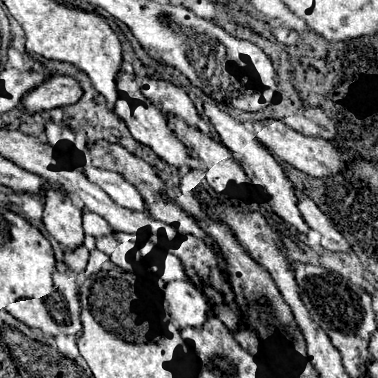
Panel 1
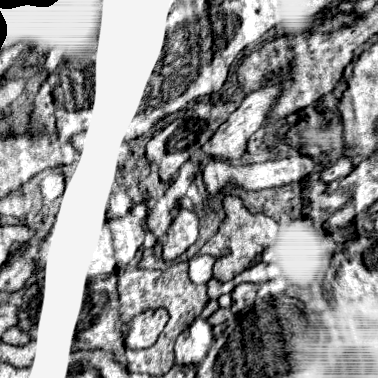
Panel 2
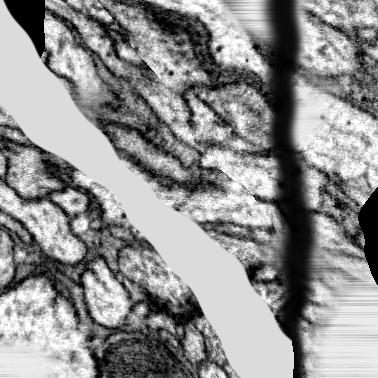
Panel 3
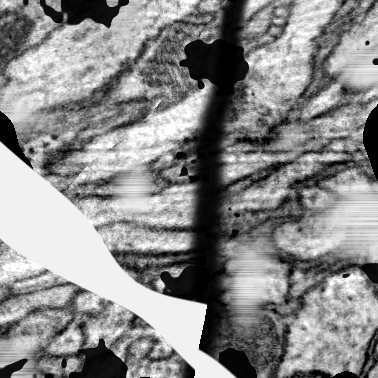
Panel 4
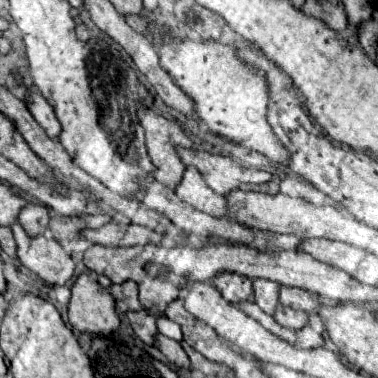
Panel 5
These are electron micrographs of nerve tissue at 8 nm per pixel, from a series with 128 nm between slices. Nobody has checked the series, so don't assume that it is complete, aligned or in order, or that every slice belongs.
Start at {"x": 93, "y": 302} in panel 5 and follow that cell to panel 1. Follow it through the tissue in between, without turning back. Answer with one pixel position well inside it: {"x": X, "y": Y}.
{"x": 62, "y": 220}

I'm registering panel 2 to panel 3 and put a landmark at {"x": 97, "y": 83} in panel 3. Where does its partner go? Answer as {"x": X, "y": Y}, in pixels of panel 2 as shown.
{"x": 352, "y": 91}

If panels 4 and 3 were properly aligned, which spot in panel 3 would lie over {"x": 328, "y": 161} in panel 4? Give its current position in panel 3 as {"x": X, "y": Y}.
{"x": 35, "y": 182}

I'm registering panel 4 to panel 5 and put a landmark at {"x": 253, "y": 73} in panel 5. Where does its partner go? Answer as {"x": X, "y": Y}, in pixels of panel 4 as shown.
{"x": 176, "y": 53}

